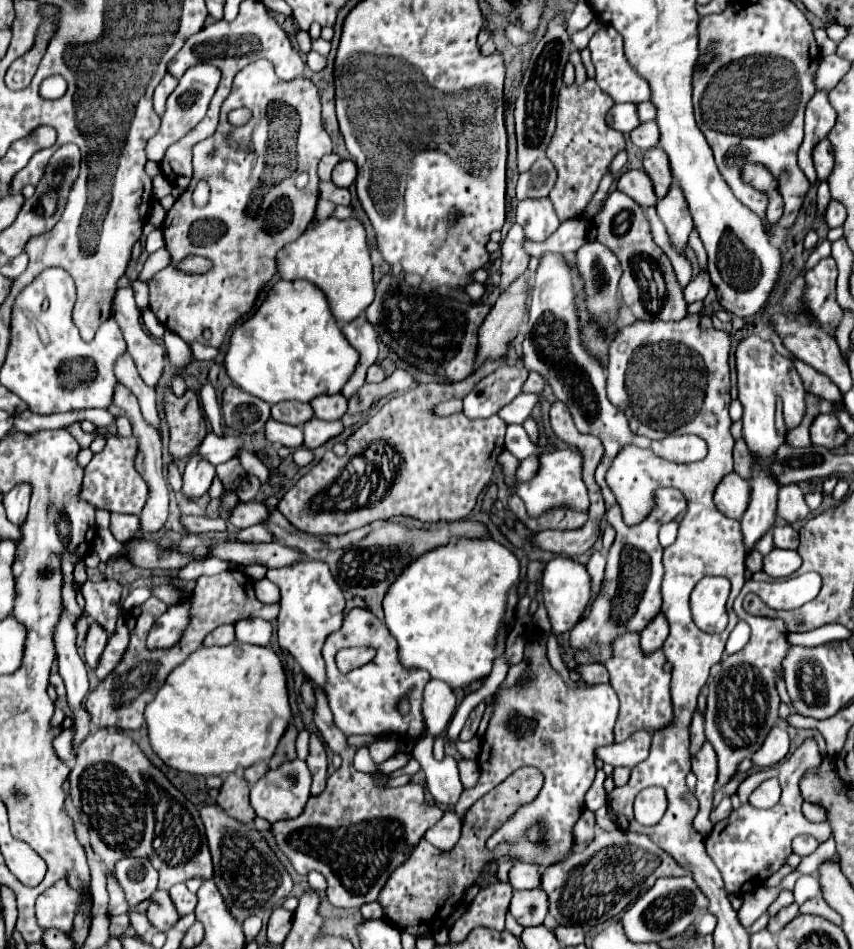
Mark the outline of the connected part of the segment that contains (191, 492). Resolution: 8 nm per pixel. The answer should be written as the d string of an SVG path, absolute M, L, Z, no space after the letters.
M192 454L184 470L184 486L182 486L184 496L198 498L206 494L214 476L216 476L216 468L210 462L206 462L200 454Z

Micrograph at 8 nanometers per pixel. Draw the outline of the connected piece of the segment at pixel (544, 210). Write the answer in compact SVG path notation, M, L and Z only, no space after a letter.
M550 198L520 200L516 210L516 222L524 228L526 238L534 242L546 240L560 226Z

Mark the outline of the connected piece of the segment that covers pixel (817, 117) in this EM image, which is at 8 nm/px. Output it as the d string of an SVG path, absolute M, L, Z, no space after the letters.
M818 90L812 100L806 106L806 130L804 130L804 142L798 150L798 164L810 184L816 184L816 170L812 166L812 150L814 146L828 136L836 122L836 110L828 102L828 92Z

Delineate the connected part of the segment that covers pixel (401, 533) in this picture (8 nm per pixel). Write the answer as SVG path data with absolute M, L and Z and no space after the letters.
M276 508L272 510L274 518L270 518L270 522L264 522L264 526L270 528L274 538L290 548L302 550L310 560L326 562L340 588L352 596L362 598L372 610L372 614L378 616L380 620L382 620L382 598L414 558L420 558L422 554L448 544L450 538L480 540L488 536L488 528L482 522L474 522L470 518L454 522L420 522L408 516L394 516L382 522L368 524L366 528L368 534L360 536L358 544L358 530L340 536L312 536L302 530L296 530Z

